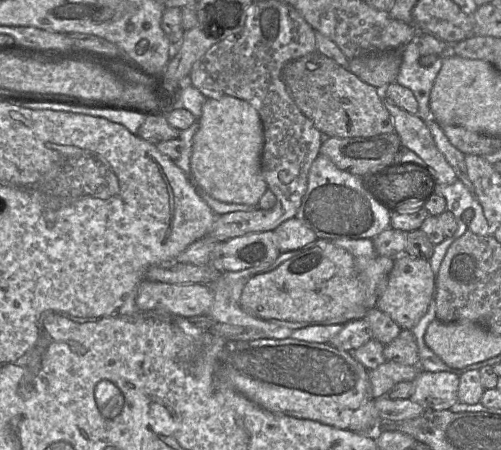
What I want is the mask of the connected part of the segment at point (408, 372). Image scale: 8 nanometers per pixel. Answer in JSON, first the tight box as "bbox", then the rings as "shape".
{"bbox":[369,361,420,399],"shape":[[[385,361],[377,368],[369,370],[369,380],[374,399],[386,396],[392,387],[402,381],[413,381],[420,368],[402,365],[394,361]]]}

